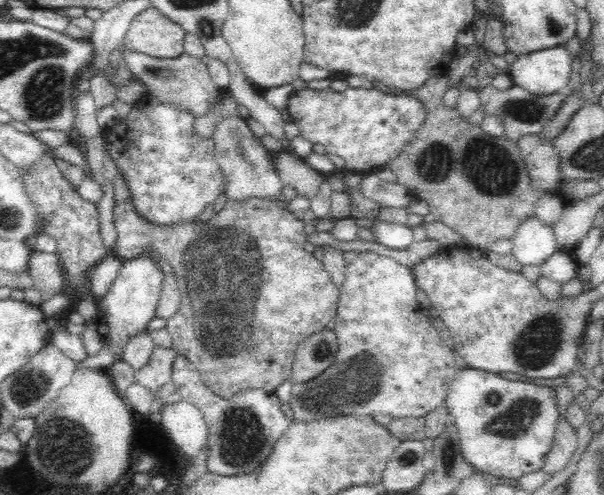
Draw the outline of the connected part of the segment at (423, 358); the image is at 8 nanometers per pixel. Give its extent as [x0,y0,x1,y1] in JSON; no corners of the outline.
[290,253,460,422]

